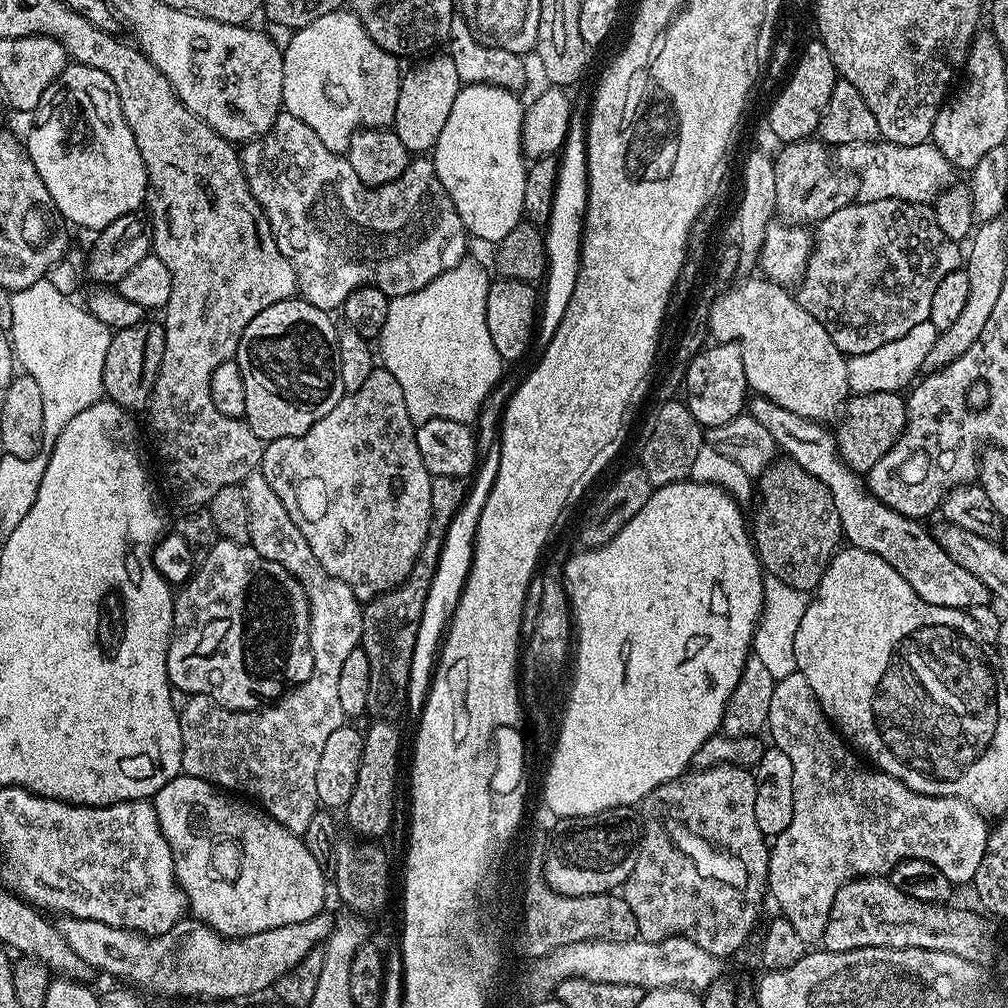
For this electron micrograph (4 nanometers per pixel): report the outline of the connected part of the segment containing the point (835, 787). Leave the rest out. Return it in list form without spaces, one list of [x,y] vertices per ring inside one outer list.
[[[791,672],[786,674],[786,678],[776,682],[774,695],[770,697],[770,714],[768,715],[766,732],[767,735],[772,735],[771,743],[780,748],[782,754],[786,754],[786,758],[790,758],[790,766],[794,766],[794,818],[790,818],[790,826],[786,826],[786,830],[782,830],[782,834],[771,841],[768,853],[768,892],[771,899],[772,896],[776,899],[776,904],[780,907],[777,909],[788,919],[790,926],[794,926],[798,938],[802,938],[806,942],[812,942],[812,940],[823,941],[826,922],[830,918],[830,906],[834,906],[834,894],[838,894],[840,887],[848,883],[849,880],[869,875],[873,871],[872,860],[880,860],[881,869],[879,868],[879,871],[884,874],[891,873],[894,865],[901,864],[903,860],[921,860],[927,864],[938,866],[938,870],[942,870],[942,874],[946,874],[946,878],[950,878],[950,882],[954,886],[960,886],[960,884],[968,886],[973,883],[979,863],[982,862],[982,856],[986,851],[990,831],[985,817],[958,798],[953,796],[927,796],[921,792],[910,790],[900,780],[896,780],[890,774],[881,772],[875,767],[867,766],[868,768],[863,768],[860,765],[862,763],[861,757],[849,747],[844,737],[836,731],[832,721],[824,715],[819,702],[816,701],[814,690],[810,690],[810,682],[806,682],[806,678],[801,672]]]

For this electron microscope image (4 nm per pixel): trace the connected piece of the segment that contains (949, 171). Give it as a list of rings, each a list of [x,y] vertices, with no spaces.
[[[887,142],[842,144],[835,149],[834,163],[837,169],[855,176],[858,182],[856,200],[859,202],[905,200],[911,204],[931,205],[958,176],[957,169],[952,167],[946,154],[942,154],[942,150],[938,150],[931,142],[918,146],[902,146]]]

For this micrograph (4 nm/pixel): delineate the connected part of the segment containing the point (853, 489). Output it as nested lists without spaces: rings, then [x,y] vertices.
[[[757,395],[751,397],[750,414],[762,426],[766,426],[766,430],[770,430],[770,438],[774,438],[777,449],[787,459],[798,462],[802,470],[814,474],[814,478],[818,478],[822,486],[830,490],[840,519],[840,531],[851,547],[878,554],[882,562],[894,566],[894,570],[898,570],[898,574],[902,574],[902,578],[910,582],[918,598],[934,606],[970,610],[974,606],[989,603],[988,588],[982,586],[982,582],[974,578],[970,570],[958,566],[958,562],[954,562],[950,554],[942,550],[935,535],[929,529],[927,532],[923,528],[920,520],[898,514],[893,508],[878,502],[878,498],[870,495],[861,473],[850,470],[850,466],[846,466],[841,460],[835,435],[829,429],[827,432],[823,423],[802,418],[782,406],[771,404],[766,397]]]

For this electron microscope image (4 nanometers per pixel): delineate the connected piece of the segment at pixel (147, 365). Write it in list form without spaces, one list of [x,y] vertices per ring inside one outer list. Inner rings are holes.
[[[145,322],[115,329],[110,350],[106,350],[106,366],[102,370],[104,396],[129,414],[143,413],[148,407],[149,398],[152,397],[165,346],[163,323]]]

